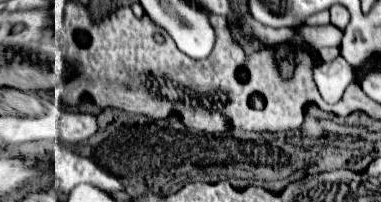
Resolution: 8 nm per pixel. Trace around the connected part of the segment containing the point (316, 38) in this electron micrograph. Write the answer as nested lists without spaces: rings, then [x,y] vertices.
[[[329,23],[325,27],[311,27],[311,25],[301,25],[297,33],[313,47],[339,47],[343,39],[343,31],[339,31],[335,25]]]

